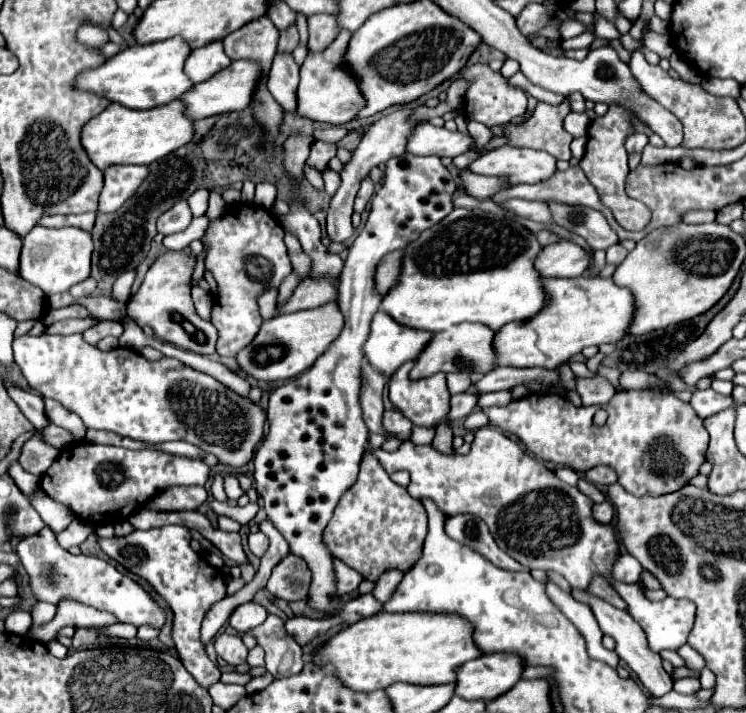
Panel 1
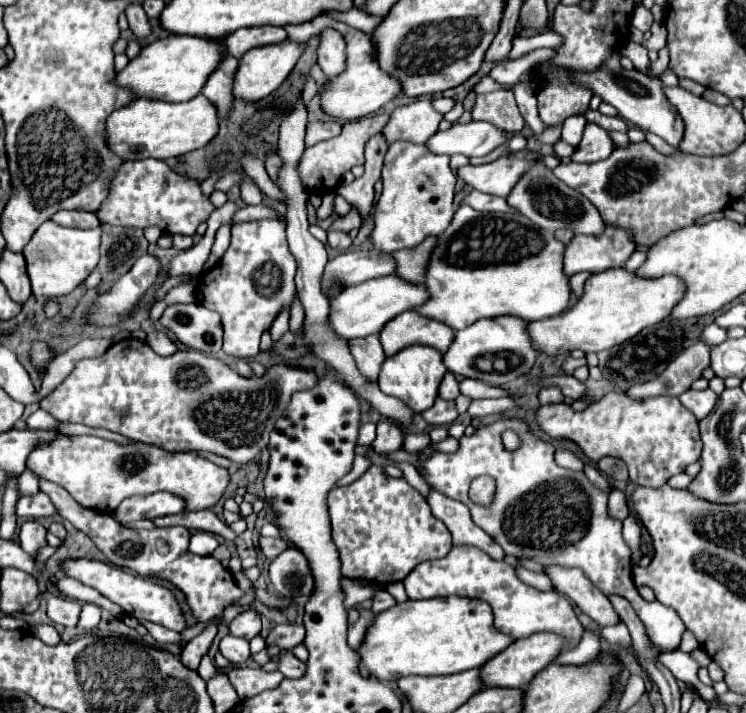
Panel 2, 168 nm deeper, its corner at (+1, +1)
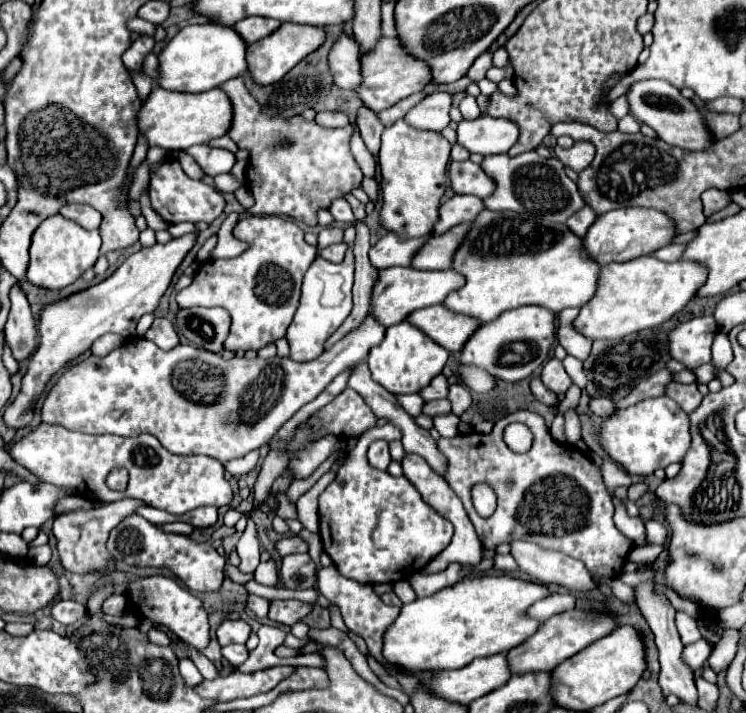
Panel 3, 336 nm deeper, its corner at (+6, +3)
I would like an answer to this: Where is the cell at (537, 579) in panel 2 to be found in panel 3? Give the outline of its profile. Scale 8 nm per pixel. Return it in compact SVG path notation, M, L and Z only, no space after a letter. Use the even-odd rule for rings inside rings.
M497 553L495 555L495 569L505 571L505 573L513 573L513 571L519 571L519 565L511 555L499 555Z

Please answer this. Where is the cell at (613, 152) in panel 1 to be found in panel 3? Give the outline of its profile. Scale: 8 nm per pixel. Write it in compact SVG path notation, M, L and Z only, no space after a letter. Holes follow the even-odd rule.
M577 141L571 149L563 149L563 147L557 145L553 151L555 151L557 159L563 161L563 165L571 167L577 173L581 169L585 169L595 157L595 145L589 143L589 141Z

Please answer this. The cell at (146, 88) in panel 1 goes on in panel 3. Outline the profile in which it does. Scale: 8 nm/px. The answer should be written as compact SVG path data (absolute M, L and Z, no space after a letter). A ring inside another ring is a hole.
M215 23L183 27L157 55L157 85L179 93L203 93L219 87L229 77L241 75L247 69L245 47L247 45L241 41L233 27L219 27Z

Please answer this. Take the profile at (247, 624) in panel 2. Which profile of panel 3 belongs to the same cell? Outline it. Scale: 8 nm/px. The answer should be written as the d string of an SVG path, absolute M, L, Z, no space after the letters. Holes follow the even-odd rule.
M233 619L233 621L223 621L221 627L217 629L217 639L221 645L229 643L245 643L251 635L251 625L245 619Z

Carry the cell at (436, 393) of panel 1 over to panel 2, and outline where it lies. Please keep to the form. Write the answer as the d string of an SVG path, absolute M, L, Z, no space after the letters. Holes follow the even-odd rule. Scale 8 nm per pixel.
M410 345L392 357L386 357L382 363L382 371L378 375L378 387L392 397L402 399L412 411L422 413L426 407L432 407L438 397L438 385L446 373L446 365L442 363L442 353L428 345Z

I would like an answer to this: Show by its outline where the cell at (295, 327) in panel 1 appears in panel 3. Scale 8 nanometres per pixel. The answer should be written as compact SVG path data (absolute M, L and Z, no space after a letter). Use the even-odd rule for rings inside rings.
M389 267L381 269L377 273L377 281L371 289L371 307L369 315L375 317L375 321L383 327L391 327L401 323L409 313L421 309L421 307L431 307L437 303L443 303L447 293L453 289L459 289L463 285L463 277L459 273L453 273L451 269L447 271L433 271L433 273L421 273L417 269L409 267Z

